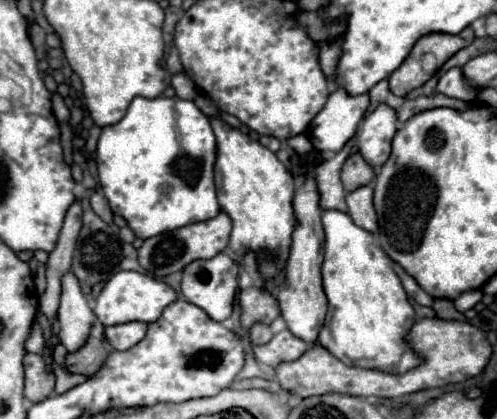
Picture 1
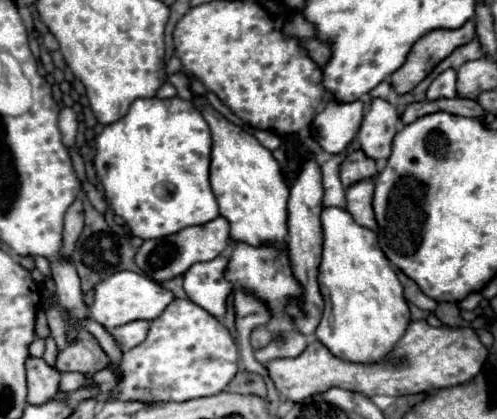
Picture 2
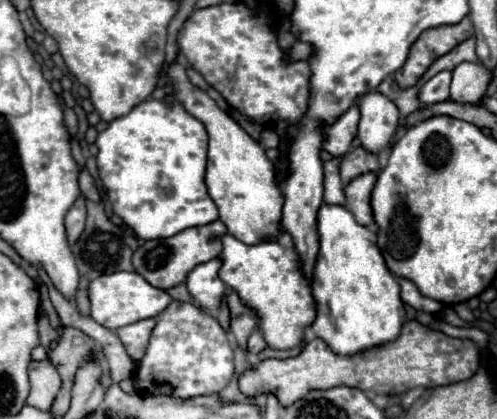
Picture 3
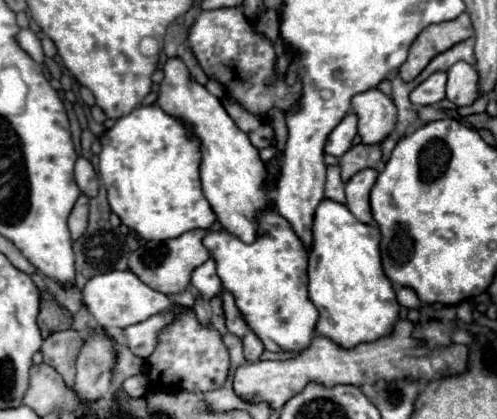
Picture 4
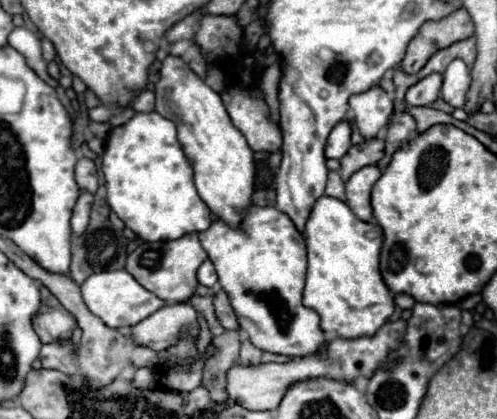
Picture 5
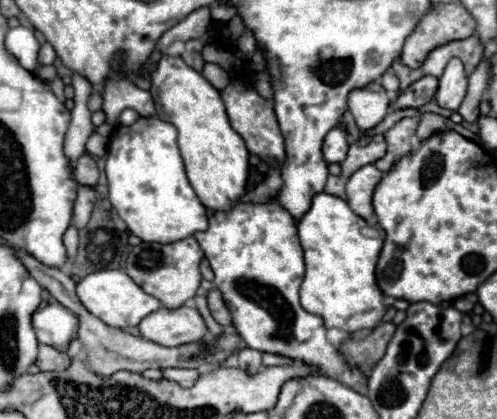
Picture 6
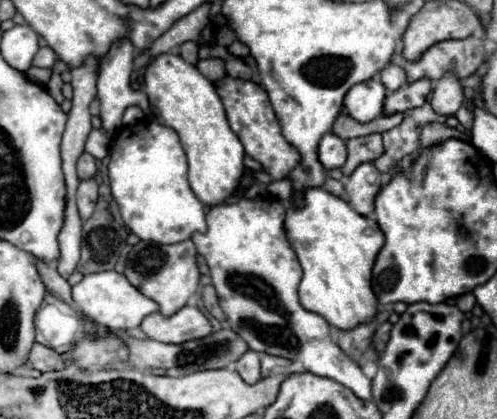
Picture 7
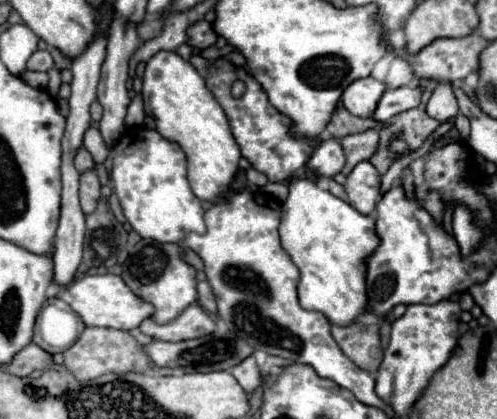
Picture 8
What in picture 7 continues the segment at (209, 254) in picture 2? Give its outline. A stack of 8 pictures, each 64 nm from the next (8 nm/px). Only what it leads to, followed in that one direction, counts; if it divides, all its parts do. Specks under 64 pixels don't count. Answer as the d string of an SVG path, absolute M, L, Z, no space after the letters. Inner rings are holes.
M184 240L184 242L168 244L168 246L156 244L156 242L138 242L128 254L124 276L144 296L156 300L164 316L172 316L174 312L184 308L188 300L198 292L200 272L198 272L196 256L198 252L192 240Z

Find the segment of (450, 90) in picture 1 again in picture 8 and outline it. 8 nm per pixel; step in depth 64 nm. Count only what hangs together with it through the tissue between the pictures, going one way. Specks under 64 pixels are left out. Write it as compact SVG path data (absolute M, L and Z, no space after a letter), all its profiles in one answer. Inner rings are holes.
M412 86L412 88L388 88L384 96L378 102L378 108L374 112L374 120L378 122L388 122L392 116L406 112L410 108L416 108L422 98L422 88Z

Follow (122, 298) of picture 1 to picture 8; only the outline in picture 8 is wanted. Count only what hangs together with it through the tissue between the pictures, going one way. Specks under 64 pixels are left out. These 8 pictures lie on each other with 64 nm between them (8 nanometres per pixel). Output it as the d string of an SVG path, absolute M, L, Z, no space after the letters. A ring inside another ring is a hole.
M86 274L84 278L72 282L68 286L68 302L72 310L84 320L86 326L104 326L116 330L132 330L138 328L144 318L150 318L154 308L152 304L140 300L120 276L116 274Z

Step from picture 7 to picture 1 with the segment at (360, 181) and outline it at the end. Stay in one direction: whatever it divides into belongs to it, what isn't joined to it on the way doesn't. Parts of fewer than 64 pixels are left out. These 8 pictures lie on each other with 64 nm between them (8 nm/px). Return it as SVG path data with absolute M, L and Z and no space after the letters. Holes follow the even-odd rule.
M362 186L346 196L348 214L352 216L354 224L376 234L378 232L378 220L372 206L372 186Z

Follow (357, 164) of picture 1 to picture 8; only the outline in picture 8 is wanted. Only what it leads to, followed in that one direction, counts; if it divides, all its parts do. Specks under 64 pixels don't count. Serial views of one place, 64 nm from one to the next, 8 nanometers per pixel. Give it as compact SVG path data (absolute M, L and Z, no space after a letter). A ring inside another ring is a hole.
M366 130L362 134L352 134L340 140L344 152L346 152L346 166L342 168L342 174L350 174L352 168L358 162L370 160L372 154L376 154L378 150L378 130Z

